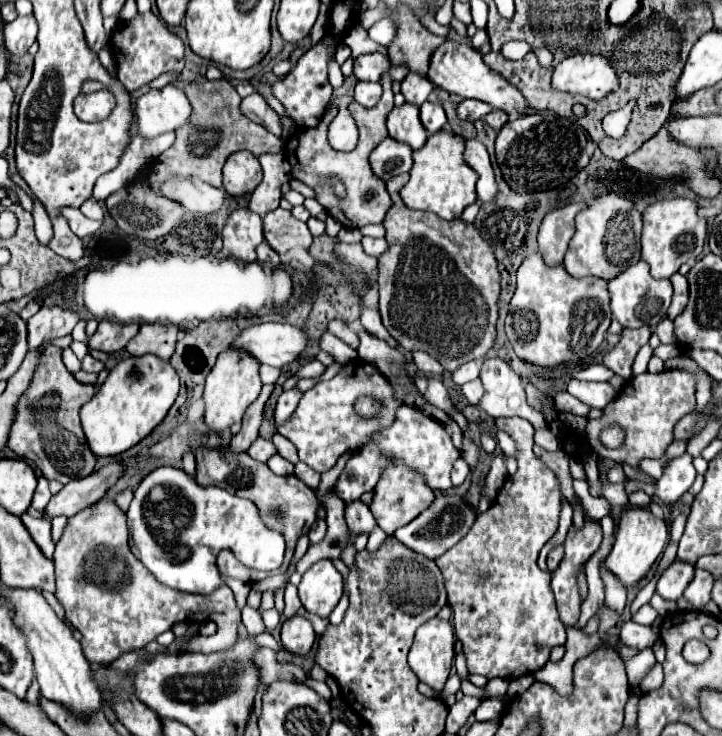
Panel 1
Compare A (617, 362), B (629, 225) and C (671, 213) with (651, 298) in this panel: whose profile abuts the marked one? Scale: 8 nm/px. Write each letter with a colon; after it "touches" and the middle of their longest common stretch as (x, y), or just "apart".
A: touches (639, 327)
B: touches (623, 270)
C: touches (650, 273)

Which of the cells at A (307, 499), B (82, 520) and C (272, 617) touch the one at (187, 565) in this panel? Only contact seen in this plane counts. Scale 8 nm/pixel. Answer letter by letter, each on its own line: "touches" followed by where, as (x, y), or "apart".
A: touches (257, 513)
B: touches (154, 575)
C: apart

